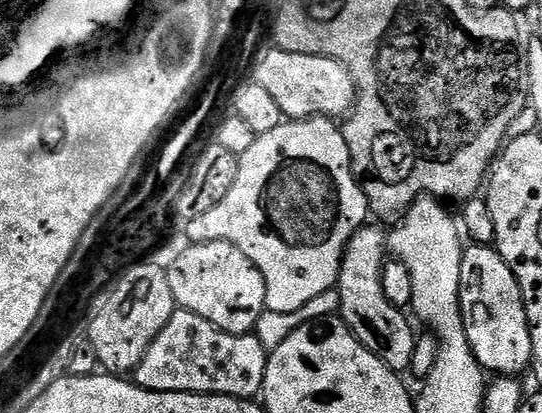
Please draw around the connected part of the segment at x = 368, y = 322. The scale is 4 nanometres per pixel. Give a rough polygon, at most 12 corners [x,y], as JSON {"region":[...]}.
{"region":[[364,225],[339,273],[343,322],[396,372],[417,331],[383,287],[387,234]]}

